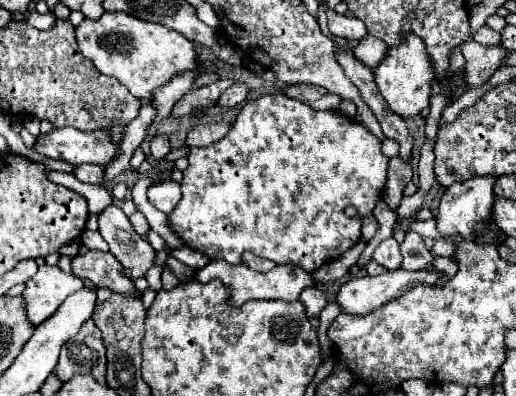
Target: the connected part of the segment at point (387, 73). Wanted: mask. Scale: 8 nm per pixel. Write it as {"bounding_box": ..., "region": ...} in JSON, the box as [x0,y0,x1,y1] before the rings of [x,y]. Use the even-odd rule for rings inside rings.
{"bounding_box":[375,34,435,118],"region":[[[413,34],[407,40],[403,40],[403,44],[399,48],[389,48],[387,58],[375,70],[375,82],[377,82],[381,96],[389,104],[391,112],[399,114],[403,118],[417,116],[417,114],[421,114],[423,108],[429,106],[429,100],[431,100],[429,82],[431,82],[431,78],[435,78],[435,72],[431,70],[429,58],[425,54],[425,46]]]}

